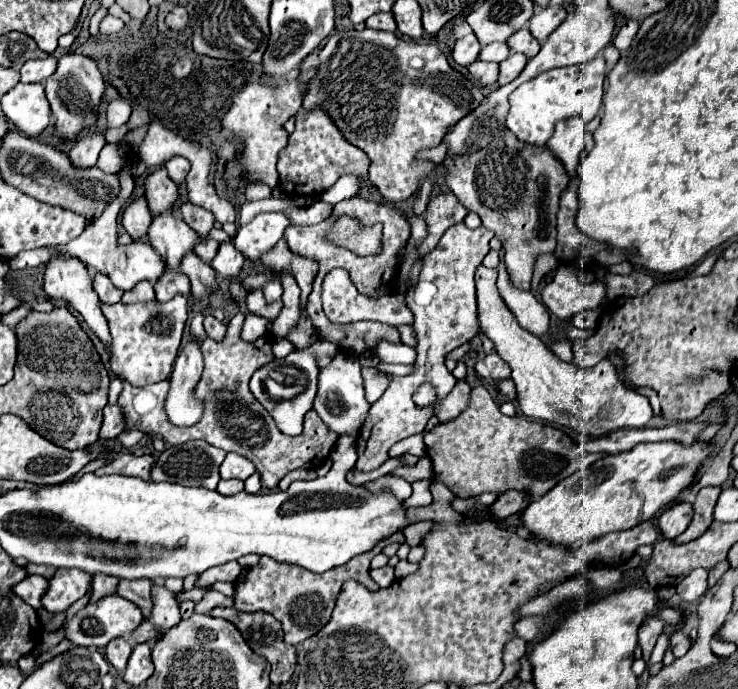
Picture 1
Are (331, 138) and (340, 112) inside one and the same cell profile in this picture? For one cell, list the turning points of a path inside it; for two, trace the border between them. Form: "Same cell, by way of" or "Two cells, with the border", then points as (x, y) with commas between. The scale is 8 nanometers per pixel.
Two cells, with the border (303, 109), (308, 112), (315, 109), (324, 110), (326, 114), (330, 115), (332, 122), (338, 127), (342, 136), (350, 144), (366, 152), (367, 155)

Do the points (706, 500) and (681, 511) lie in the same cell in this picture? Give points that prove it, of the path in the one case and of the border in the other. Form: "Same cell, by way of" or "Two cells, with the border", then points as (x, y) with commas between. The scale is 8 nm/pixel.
Two cells, with the border (672, 541), (690, 526), (690, 522), (694, 517), (693, 504)

